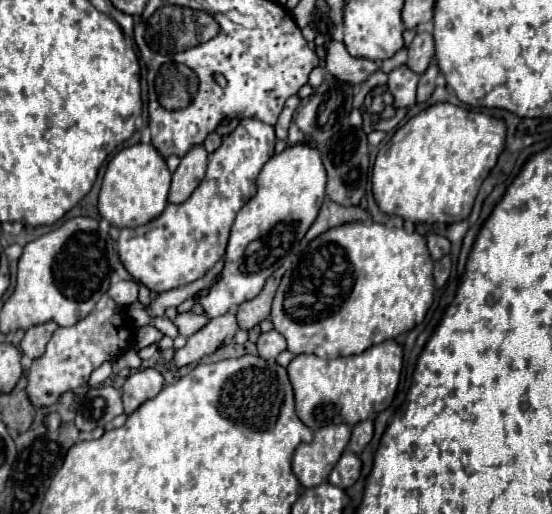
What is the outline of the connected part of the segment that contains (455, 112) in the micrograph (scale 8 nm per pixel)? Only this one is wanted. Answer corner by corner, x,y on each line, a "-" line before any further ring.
437,103
413,119
409,119
397,133
379,149
373,165
373,199
377,207
387,215
397,215
413,223
459,223
469,217
477,191
493,165
505,143
505,123
493,119
485,113
467,111
451,103

